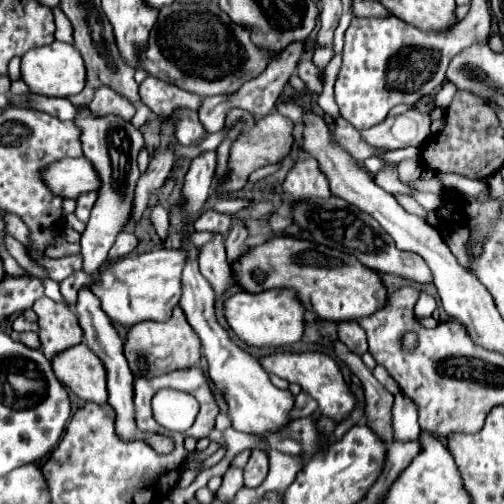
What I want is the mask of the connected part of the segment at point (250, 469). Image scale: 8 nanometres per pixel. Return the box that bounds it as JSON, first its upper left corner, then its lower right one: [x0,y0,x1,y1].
[243,450,269,488]

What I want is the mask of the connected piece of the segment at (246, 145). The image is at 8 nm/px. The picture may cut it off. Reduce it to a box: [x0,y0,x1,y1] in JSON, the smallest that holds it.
[213,112,293,196]

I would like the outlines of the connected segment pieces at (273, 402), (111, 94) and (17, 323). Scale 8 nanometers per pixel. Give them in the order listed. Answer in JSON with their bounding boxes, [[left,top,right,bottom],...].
[[181,244,293,434],[89,84,137,120],[13,310,37,332]]

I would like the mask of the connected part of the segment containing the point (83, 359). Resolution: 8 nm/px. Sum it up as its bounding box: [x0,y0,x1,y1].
[51,342,107,402]

